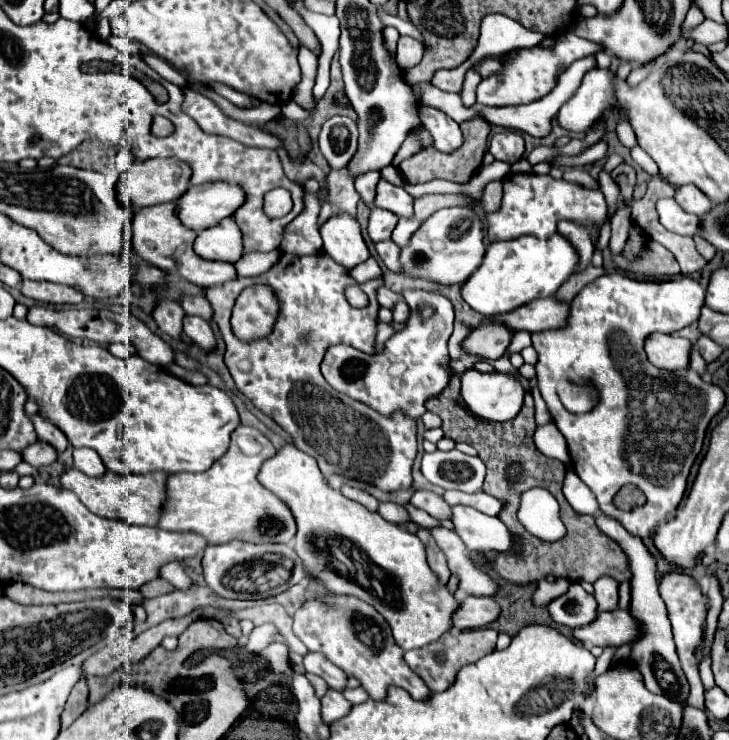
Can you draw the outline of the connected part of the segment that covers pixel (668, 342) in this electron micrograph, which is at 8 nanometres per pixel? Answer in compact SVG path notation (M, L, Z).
M650 334L644 342L648 360L656 368L682 370L690 362L690 342L680 336L670 334Z

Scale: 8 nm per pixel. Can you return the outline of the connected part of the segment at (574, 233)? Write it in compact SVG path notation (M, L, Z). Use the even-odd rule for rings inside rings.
M560 222L560 224L558 224L558 232L560 232L560 234L574 246L574 250L578 252L580 262L578 262L576 272L582 272L582 270L590 264L592 254L594 254L594 244L590 242L588 232L584 230L584 226L572 224L572 222Z

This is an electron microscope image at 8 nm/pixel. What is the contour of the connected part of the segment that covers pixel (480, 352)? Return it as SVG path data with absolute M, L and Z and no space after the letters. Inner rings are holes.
M482 324L474 328L464 340L462 348L466 354L484 358L484 360L496 360L506 352L506 346L510 342L512 332L500 324Z

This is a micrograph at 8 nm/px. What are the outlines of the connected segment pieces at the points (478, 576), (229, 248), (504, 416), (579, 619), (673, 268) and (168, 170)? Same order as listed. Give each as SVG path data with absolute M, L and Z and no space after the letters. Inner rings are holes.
M444 526L428 528L428 532L432 534L432 538L440 546L440 550L446 554L448 568L452 574L458 576L458 580L460 580L458 586L466 594L492 596L498 590L498 584L482 570L482 566L474 560L474 556L468 552L468 548L464 546L464 542L458 538L456 532L452 532Z
M232 216L220 224L198 232L194 250L206 260L238 262L242 256L242 234Z
M470 368L460 378L460 396L466 404L466 408L472 414L476 414L478 418L493 422L505 422L511 420L520 412L522 402L524 402L524 388L510 374L502 374L502 372L484 374L484 372L478 372L478 370Z
M578 582L570 584L568 592L554 598L546 608L556 624L570 628L586 626L596 618L596 600Z
M654 240L646 242L646 250L638 262L628 262L620 256L616 256L614 262L622 270L634 274L636 278L644 278L644 280L660 280L660 278L668 278L668 276L680 276L680 268L678 268L676 258L672 256L672 252Z
M152 158L146 162L134 162L126 174L120 176L116 192L118 200L130 208L136 206L154 206L154 204L164 204L164 202L176 202L178 196L184 194L190 186L190 168L184 162L178 160L168 160L168 158Z

